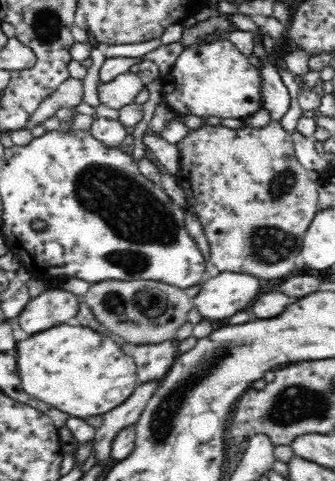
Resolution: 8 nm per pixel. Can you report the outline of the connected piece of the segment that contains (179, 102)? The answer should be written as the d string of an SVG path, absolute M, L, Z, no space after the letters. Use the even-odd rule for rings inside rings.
M228 39L207 45L187 47L176 60L171 73L162 78L164 102L181 116L245 120L263 109L263 78L248 57Z

